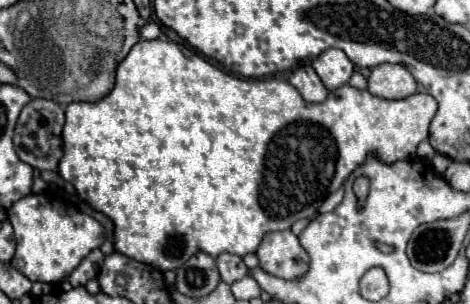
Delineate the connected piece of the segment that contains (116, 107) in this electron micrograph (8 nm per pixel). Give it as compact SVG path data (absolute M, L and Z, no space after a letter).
M140 40L134 44L134 48L128 52L128 56L118 64L116 70L116 84L108 96L104 96L98 102L72 102L68 104L65 112L64 132L64 158L60 160L58 172L66 182L72 182L78 196L88 202L94 210L100 210L114 222L114 248L116 252L134 258L138 262L150 264L158 268L160 272L166 270L178 270L188 262L190 256L196 252L206 252L210 256L218 256L222 252L230 254L250 254L256 252L256 248L262 242L262 236L276 230L288 230L292 222L300 218L310 218L322 204L322 200L336 192L346 176L360 166L368 154L376 154L384 162L396 162L414 158L416 146L428 138L428 126L436 114L436 100L430 94L416 92L402 100L386 100L370 94L368 90L352 88L350 84L344 84L328 94L328 98L320 104L306 104L298 90L286 82L286 80L242 80L236 76L230 76L222 72L220 68L212 66L208 60L204 60L194 50L186 48L184 44L172 42L172 40Z

